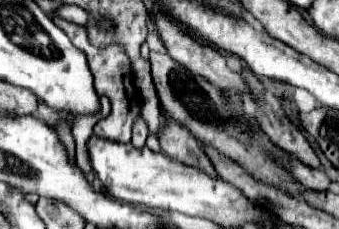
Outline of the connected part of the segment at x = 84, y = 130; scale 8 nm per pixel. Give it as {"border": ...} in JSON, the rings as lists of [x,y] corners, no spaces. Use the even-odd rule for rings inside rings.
{"border":[[[100,97],[100,113],[90,113],[90,115],[72,115],[72,135],[76,141],[76,165],[84,171],[92,171],[88,163],[88,153],[86,153],[86,141],[92,135],[94,125],[104,119],[110,113],[110,101],[106,97]]]}

